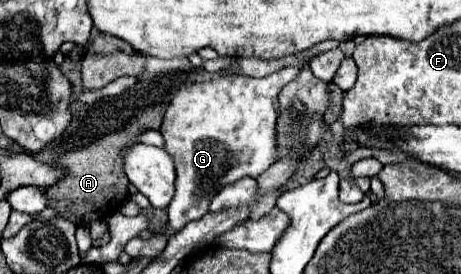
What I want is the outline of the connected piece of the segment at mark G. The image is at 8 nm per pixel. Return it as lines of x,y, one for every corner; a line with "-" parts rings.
299,66
281,68
265,78
233,74
213,82
185,84
171,94
171,104
161,124
165,150
173,156
177,172
175,196
167,208
169,226
165,236
155,236
151,240
129,240
123,250
131,258
159,254
171,234
209,212
213,196
223,186
245,176
259,178
275,162
275,124
279,114
273,108
273,102
277,100
281,88
295,80
297,74

